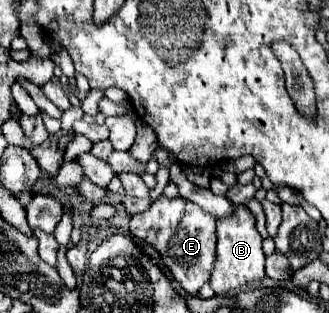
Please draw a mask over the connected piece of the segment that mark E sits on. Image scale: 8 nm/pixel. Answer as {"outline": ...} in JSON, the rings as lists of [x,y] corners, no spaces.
{"outline":[[[160,195],[154,205],[130,219],[130,235],[152,245],[164,257],[164,265],[172,271],[172,277],[180,281],[180,285],[190,293],[196,295],[200,287],[210,279],[214,255],[216,255],[216,227],[214,217],[202,213],[200,207],[194,203],[176,197],[168,199]]]}

